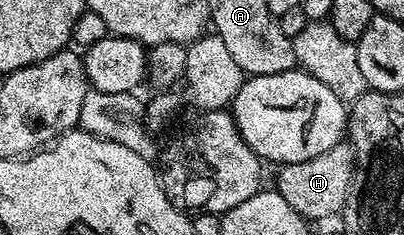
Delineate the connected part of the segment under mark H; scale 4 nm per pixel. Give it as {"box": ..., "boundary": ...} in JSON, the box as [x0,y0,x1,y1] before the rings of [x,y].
{"box":[277,141,355,219],"boundary":[[[341,141],[333,145],[333,149],[325,149],[317,157],[309,161],[284,163],[278,168],[279,184],[277,190],[289,205],[303,219],[327,219],[330,215],[338,216],[343,210],[347,194],[351,188],[351,176],[355,174],[355,152],[352,151],[350,142]]]}

